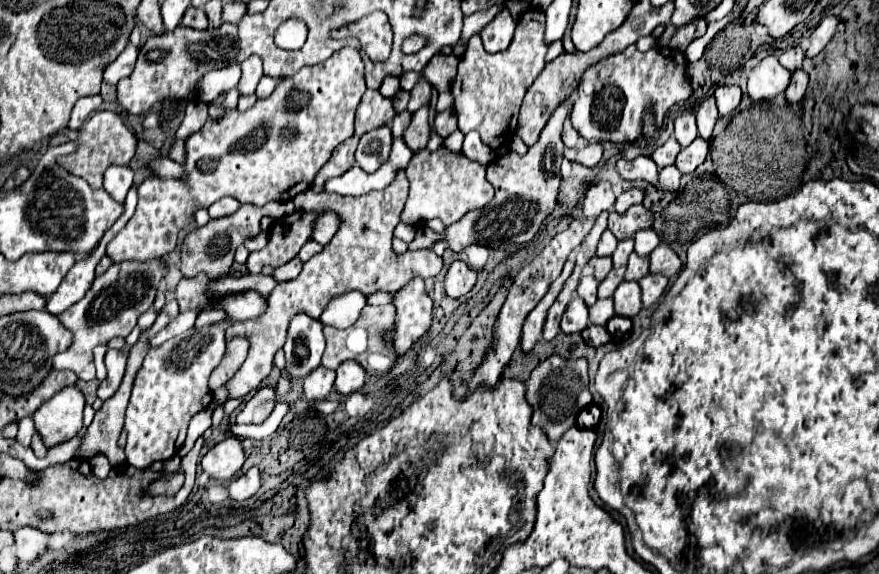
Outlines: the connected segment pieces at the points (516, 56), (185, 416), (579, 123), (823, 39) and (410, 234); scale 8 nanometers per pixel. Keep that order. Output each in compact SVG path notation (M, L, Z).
M528 9L516 25L516 33L510 47L490 57L486 57L482 43L476 43L474 39L480 37L472 37L468 41L468 49L458 63L458 73L450 87L450 93L454 95L458 129L462 133L478 131L482 143L486 143L492 151L496 151L516 135L516 121L518 121L518 111L524 93L528 91L528 87L534 83L534 79L540 75L540 71L546 65L544 55L548 47L542 43L544 15L538 15L538 19L534 19L532 9Z
M232 321L190 329L168 339L144 357L136 373L130 403L126 409L126 461L136 469L148 469L156 461L168 461L184 443L188 421L212 403L208 377L224 355L224 331Z
M630 45L620 55L600 59L582 75L578 99L570 113L572 127L590 143L632 143L644 135L642 117L652 109L656 127L660 129L666 111L692 95L686 69L688 61L684 53L668 51L664 47L652 47L650 51L640 53L636 45Z
M824 17L822 19L822 23L810 35L810 47L806 51L806 57L816 57L828 45L828 41L832 39L832 35L836 31L836 25L838 25L836 17Z
M400 223L396 227L396 231L394 231L394 235L400 237L400 239L404 239L406 243L410 243L414 239L414 233L416 233L416 227L414 225L408 225L408 223Z

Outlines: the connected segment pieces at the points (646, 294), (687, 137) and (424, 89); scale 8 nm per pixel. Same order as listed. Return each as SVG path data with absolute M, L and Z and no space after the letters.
M648 273L644 275L640 281L640 287L642 287L642 305L648 309L650 305L654 305L660 295L664 293L666 285L668 285L668 279L660 273Z
M684 111L682 115L678 115L674 119L674 139L682 147L688 147L696 137L698 137L698 131L696 131L696 123L694 123L694 115L690 111Z
M420 77L418 83L414 85L414 89L410 91L410 101L408 101L407 110L410 113L414 113L422 105L430 105L430 101L432 101L432 87L430 87L430 83L424 77Z

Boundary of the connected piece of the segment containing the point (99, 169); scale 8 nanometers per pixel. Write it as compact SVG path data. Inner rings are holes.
M98 111L78 135L78 149L70 155L60 155L58 163L82 179L86 179L94 189L102 187L102 173L110 165L128 165L136 153L136 137L126 129L122 119L112 111Z

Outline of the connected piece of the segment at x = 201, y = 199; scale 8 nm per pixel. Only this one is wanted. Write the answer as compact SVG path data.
M344 47L344 49L336 51L330 59L326 59L324 63L318 63L318 65L314 65L314 67L302 67L296 75L286 77L286 79L280 79L280 83L278 83L278 87L274 89L274 93L272 93L270 97L266 97L266 99L258 99L258 101L254 103L254 107L250 107L248 111L240 113L240 111L234 109L234 111L228 111L228 113L220 119L220 123L216 123L216 121L206 121L206 125L204 125L198 133L194 133L194 135L190 135L190 137L186 139L186 163L184 163L184 169L186 169L186 175L188 175L186 181L178 181L178 179L156 179L156 177L146 179L146 181L138 187L138 207L136 207L132 219L126 223L124 229L120 229L120 231L116 233L116 235L112 237L112 241L106 245L106 255L108 255L114 263L122 263L122 261L126 261L126 259L164 257L164 255L168 255L170 251L174 251L176 239L178 239L178 231L190 223L190 219L194 217L194 211L200 209L200 207L210 207L214 201L218 201L218 199L222 199L222 197L234 197L234 199L240 201L242 205L244 205L244 203L266 205L268 201L288 201L288 199L294 199L294 195L298 195L300 191L306 191L306 189L302 189L302 187L306 187L306 185L310 187L310 185L312 185L316 173L324 167L324 163L328 163L332 151L334 151L342 141L346 141L346 139L354 133L354 113L356 113L356 107L358 107L358 103L360 103L364 91L366 91L366 85L364 85L364 63L362 63L362 57L360 57L360 53L358 53L354 47Z

